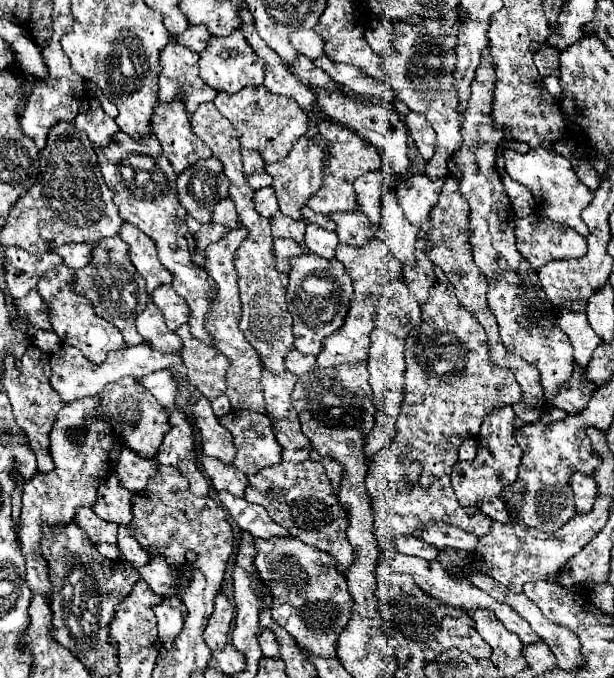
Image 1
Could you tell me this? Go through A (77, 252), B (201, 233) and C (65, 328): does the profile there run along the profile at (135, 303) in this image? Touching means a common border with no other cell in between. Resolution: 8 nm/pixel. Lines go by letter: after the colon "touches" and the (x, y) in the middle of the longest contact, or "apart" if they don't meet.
A: touches (89, 260)
B: apart
C: touches (95, 310)

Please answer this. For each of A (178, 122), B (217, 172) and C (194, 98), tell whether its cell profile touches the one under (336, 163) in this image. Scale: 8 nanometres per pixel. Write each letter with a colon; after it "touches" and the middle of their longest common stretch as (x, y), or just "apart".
A: apart
B: apart
C: apart

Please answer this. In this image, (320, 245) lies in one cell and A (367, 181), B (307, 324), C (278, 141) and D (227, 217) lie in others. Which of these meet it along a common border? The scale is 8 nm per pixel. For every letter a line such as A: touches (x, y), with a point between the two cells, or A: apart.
A: apart
B: touches (319, 255)
C: apart
D: apart

